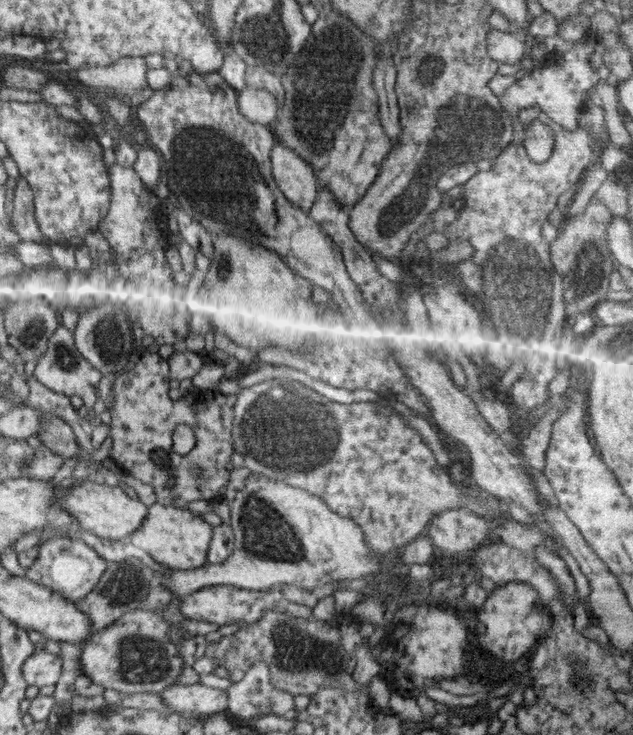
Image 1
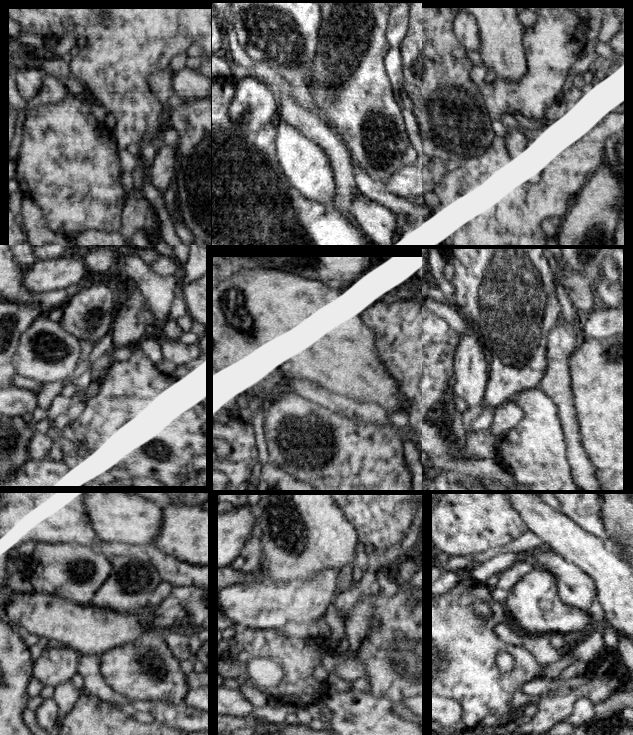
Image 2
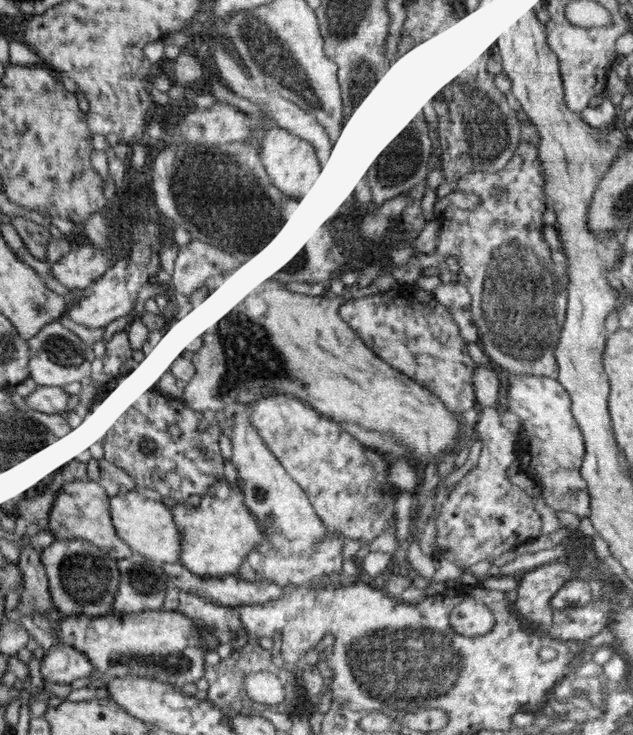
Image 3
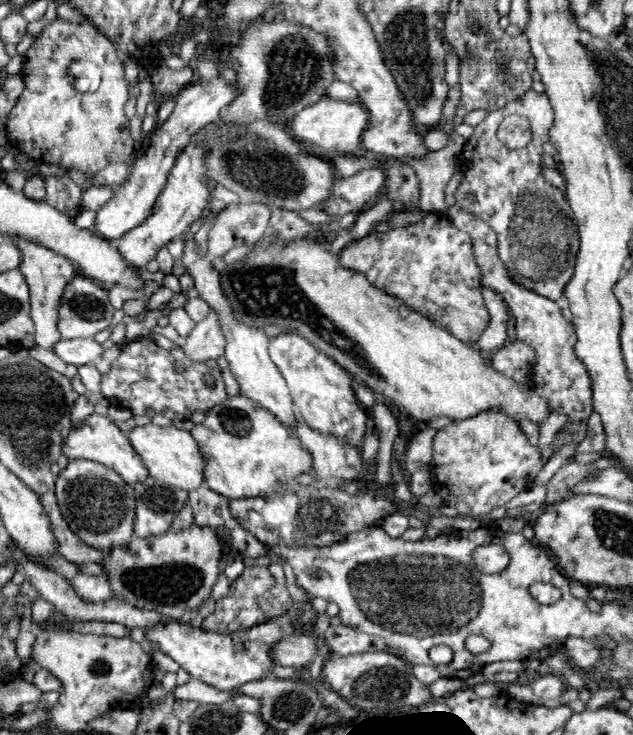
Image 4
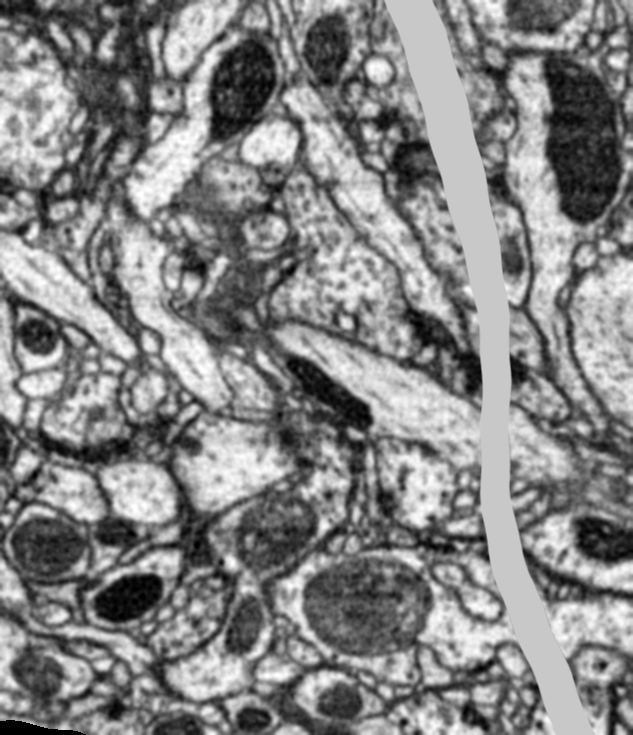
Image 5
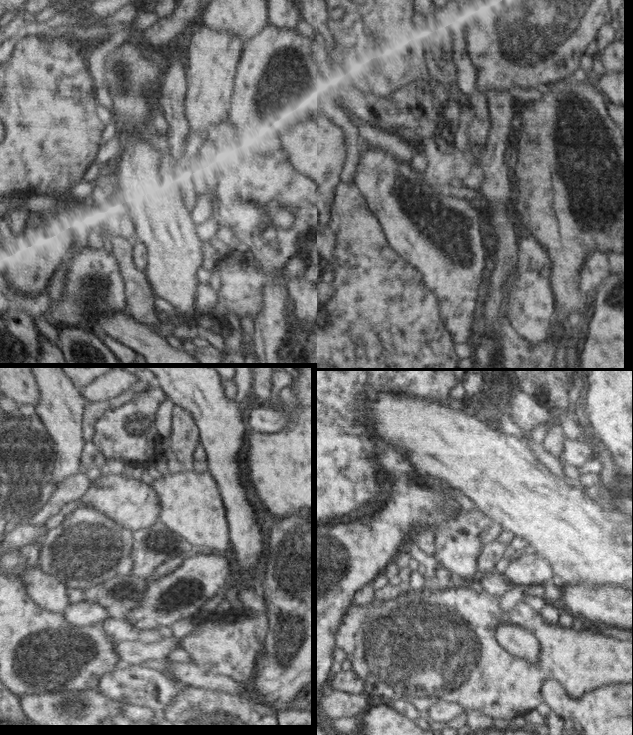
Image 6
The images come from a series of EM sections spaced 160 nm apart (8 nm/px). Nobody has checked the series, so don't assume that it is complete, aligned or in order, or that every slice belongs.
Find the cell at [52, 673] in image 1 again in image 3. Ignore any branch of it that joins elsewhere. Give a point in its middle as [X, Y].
[62, 664]

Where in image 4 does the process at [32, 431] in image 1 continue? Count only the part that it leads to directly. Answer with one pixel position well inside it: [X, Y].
[76, 351]

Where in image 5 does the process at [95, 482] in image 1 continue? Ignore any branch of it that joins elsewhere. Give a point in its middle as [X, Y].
[140, 492]

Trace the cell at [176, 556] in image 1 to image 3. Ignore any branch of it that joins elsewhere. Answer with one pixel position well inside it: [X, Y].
[213, 539]

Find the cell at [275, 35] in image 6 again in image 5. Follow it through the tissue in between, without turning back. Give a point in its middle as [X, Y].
[242, 78]

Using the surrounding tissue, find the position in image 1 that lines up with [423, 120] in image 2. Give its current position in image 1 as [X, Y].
[429, 126]

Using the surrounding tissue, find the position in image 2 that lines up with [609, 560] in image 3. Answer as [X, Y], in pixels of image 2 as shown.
[610, 555]

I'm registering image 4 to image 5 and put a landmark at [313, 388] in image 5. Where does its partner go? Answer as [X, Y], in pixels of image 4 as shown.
[366, 374]

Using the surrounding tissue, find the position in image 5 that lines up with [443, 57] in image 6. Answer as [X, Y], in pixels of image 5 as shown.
[390, 36]

